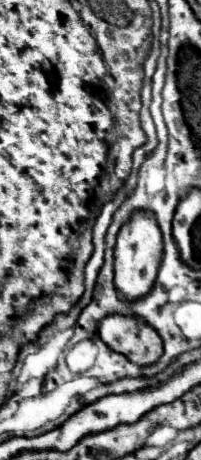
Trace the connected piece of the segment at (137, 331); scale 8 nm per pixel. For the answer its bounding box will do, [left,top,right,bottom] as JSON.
[98,315,164,365]

